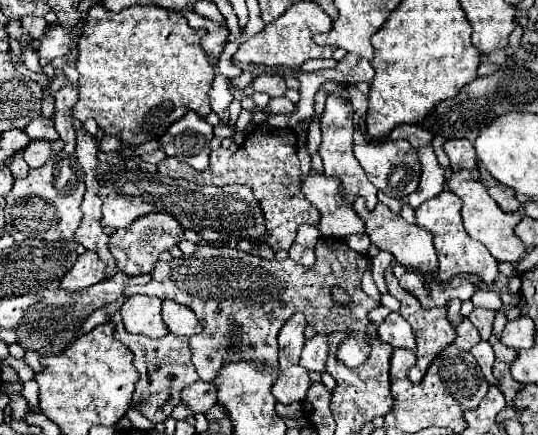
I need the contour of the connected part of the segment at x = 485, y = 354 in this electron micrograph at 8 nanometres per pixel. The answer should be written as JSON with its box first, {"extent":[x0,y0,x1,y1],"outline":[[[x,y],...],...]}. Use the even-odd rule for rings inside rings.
{"extent":[470,340,496,384],"outline":[[[480,340],[478,344],[474,344],[474,346],[470,348],[470,352],[472,352],[472,354],[474,354],[474,358],[478,360],[478,364],[480,364],[480,368],[482,368],[482,374],[486,376],[488,384],[496,384],[496,380],[494,380],[494,376],[492,376],[494,350],[492,350],[490,342],[488,342],[488,340]]]}

